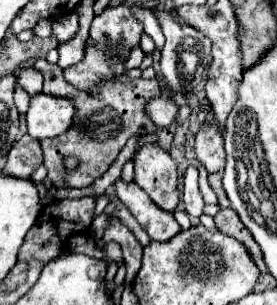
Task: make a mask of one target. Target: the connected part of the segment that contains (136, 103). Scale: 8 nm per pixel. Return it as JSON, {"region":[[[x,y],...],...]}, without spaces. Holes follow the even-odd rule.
{"region":[[[40,58],[40,60],[36,60],[34,68],[38,72],[42,72],[42,76],[44,76],[44,90],[42,90],[44,94],[64,96],[64,98],[72,100],[72,104],[76,104],[76,116],[72,118],[72,128],[60,136],[40,140],[44,166],[48,168],[48,178],[52,180],[54,186],[60,188],[64,182],[70,184],[72,188],[90,186],[96,178],[100,178],[110,168],[110,164],[116,160],[118,152],[124,148],[124,144],[128,142],[130,136],[150,134],[156,130],[154,122],[144,114],[146,100],[160,96],[160,86],[158,86],[156,78],[154,80],[146,80],[146,78],[132,80],[126,74],[122,74],[122,76],[116,76],[114,80],[104,82],[96,96],[88,96],[64,80],[62,68],[58,64],[50,64],[44,58]],[[66,154],[80,158],[78,168],[72,172],[68,172],[62,164],[62,156],[66,156]]]}

